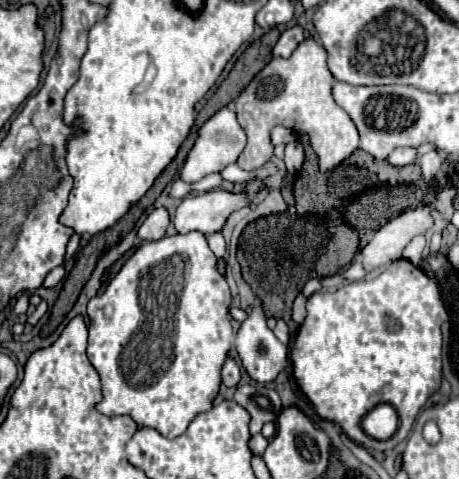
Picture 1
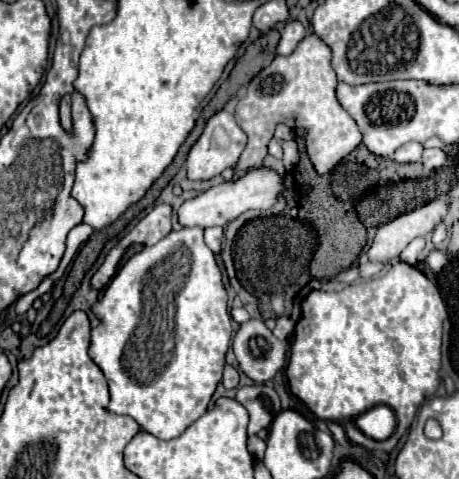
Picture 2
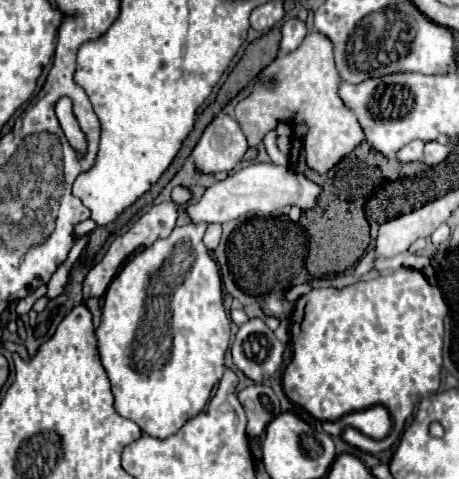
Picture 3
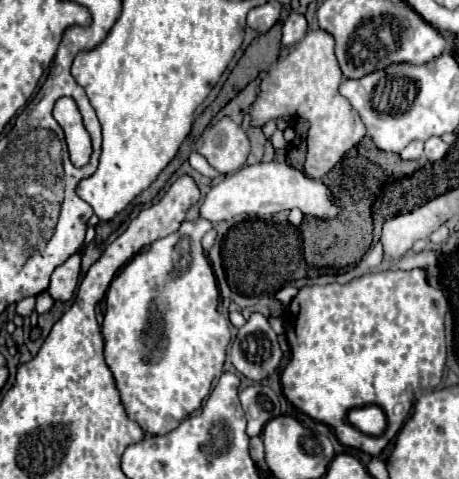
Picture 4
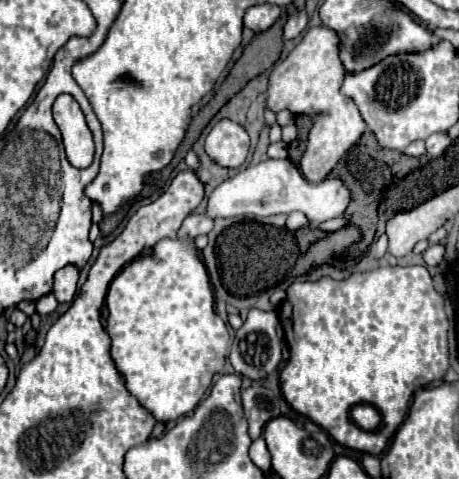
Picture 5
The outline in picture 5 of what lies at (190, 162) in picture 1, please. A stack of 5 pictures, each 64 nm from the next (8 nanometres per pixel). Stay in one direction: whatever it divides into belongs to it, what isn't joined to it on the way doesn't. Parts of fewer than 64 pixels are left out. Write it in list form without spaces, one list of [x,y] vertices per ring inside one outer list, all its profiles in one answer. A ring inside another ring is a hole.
[[[224,118],[210,130],[204,148],[220,166],[238,168],[248,156],[248,132],[240,124]]]

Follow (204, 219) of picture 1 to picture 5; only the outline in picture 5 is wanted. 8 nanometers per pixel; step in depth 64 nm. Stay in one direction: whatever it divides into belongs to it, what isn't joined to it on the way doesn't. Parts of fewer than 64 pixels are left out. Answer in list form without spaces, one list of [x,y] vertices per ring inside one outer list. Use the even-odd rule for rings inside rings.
[[[290,158],[284,160],[266,160],[256,166],[248,166],[236,176],[222,182],[208,198],[206,214],[212,218],[232,218],[240,214],[252,214],[258,218],[274,216],[274,214],[290,214],[290,212],[304,212],[310,222],[318,224],[340,216],[350,202],[350,190],[340,178],[326,178],[320,184],[312,184],[304,180],[298,172],[296,164]]]

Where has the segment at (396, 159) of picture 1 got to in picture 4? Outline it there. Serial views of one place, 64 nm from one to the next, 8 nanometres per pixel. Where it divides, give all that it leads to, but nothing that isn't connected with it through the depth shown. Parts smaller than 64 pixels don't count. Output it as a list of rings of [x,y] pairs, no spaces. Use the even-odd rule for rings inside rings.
[[[414,140],[414,142],[410,142],[410,144],[400,152],[400,156],[402,156],[404,160],[416,160],[416,158],[422,156],[422,152],[424,152],[424,142]]]

